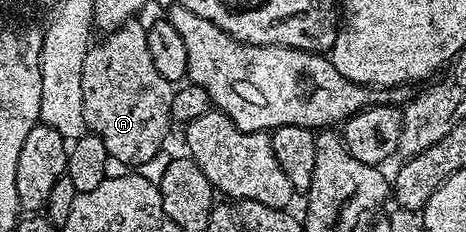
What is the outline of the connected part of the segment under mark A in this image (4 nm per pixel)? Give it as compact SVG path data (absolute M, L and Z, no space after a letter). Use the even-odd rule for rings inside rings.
M132 20L106 35L104 42L97 41L90 47L81 73L81 93L84 101L84 124L90 133L97 135L105 144L107 156L117 157L128 168L140 168L164 149L167 129L173 126L171 109L176 87L161 72L157 72L149 52L147 26Z

